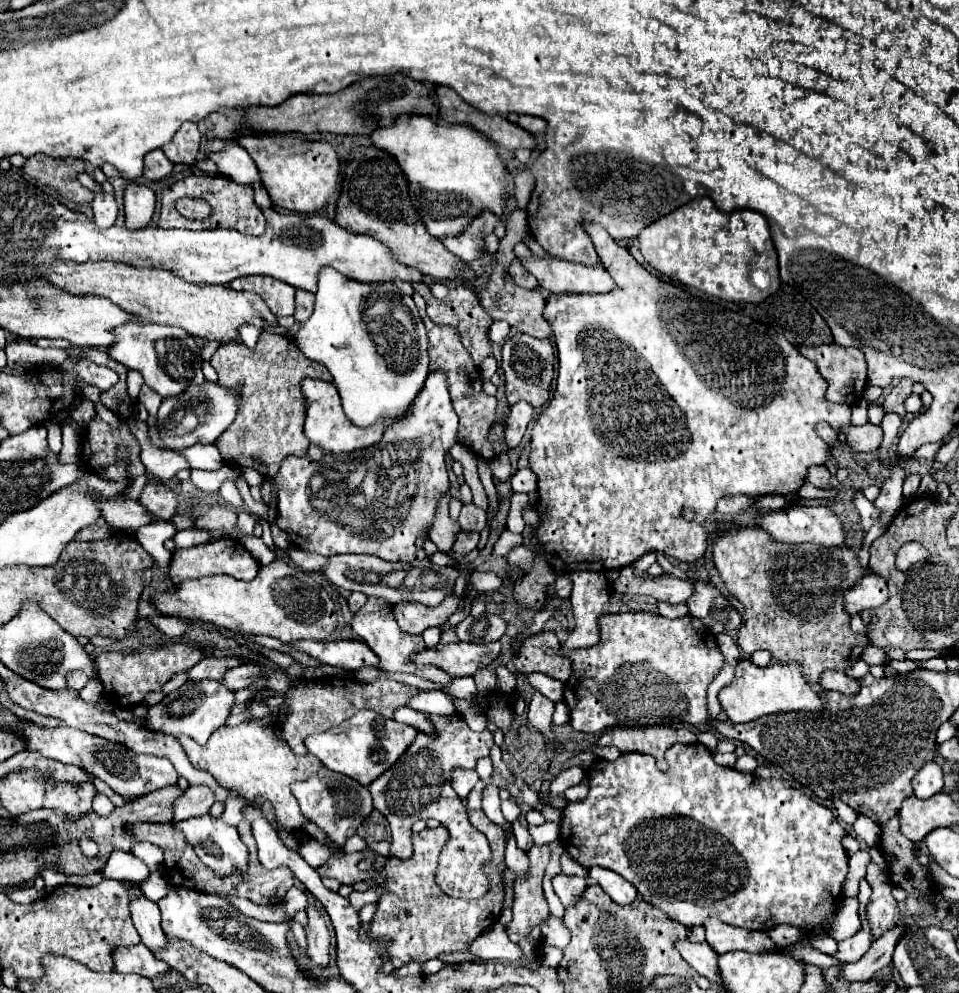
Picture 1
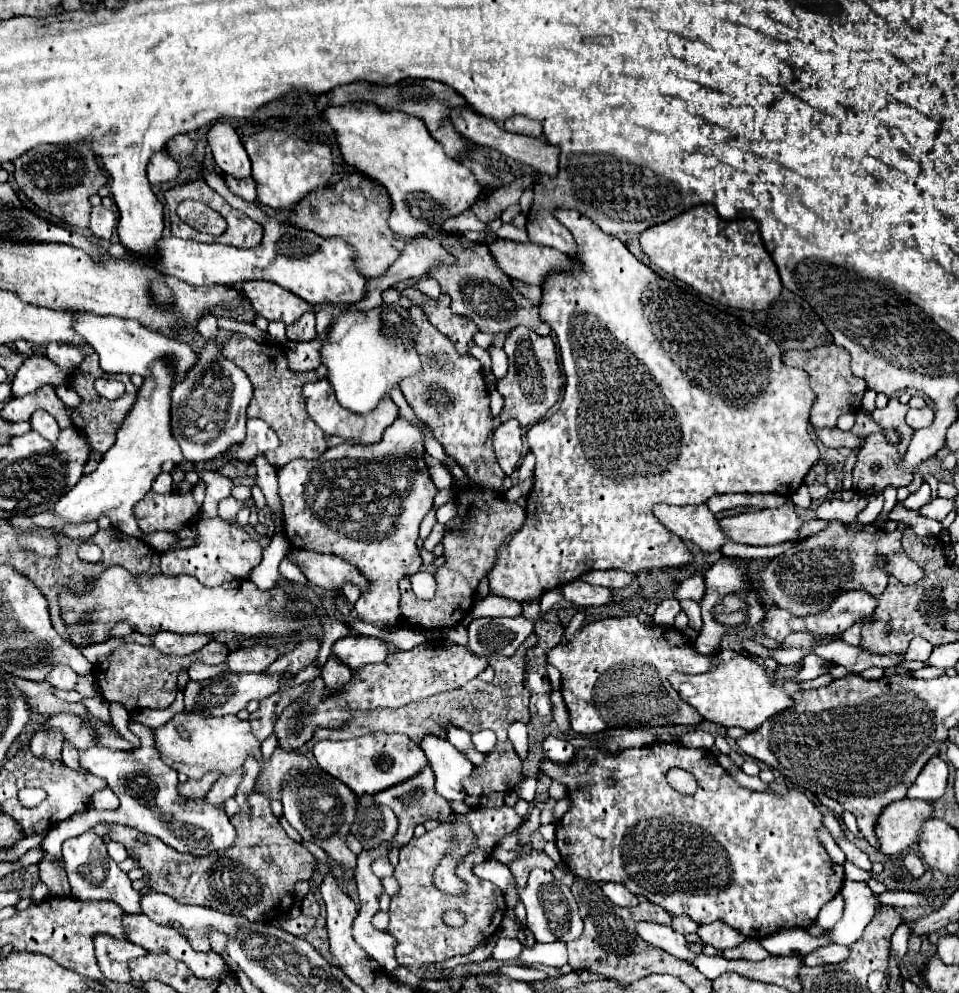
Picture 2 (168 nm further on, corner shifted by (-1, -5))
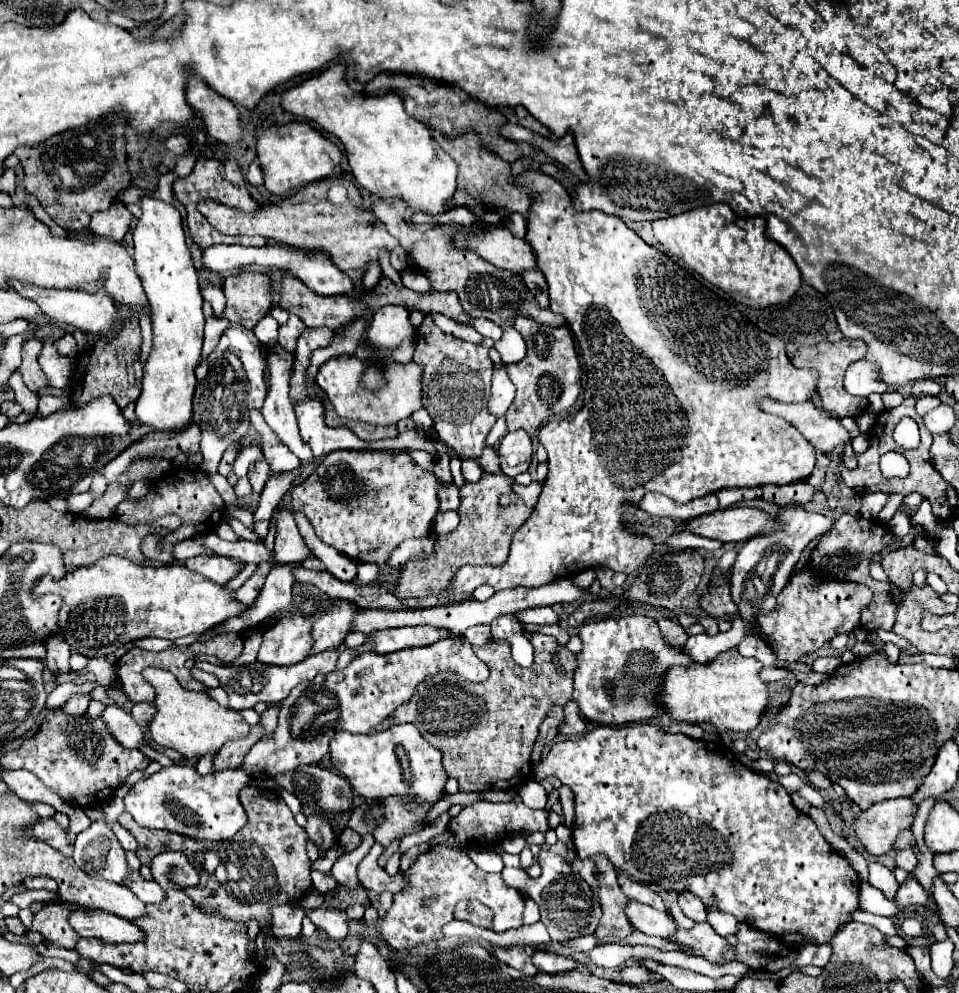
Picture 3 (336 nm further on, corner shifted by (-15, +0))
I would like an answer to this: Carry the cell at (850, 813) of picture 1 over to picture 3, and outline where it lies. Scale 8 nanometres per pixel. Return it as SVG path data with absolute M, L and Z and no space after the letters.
M807 771L807 783L815 789L831 789L831 781L821 771Z

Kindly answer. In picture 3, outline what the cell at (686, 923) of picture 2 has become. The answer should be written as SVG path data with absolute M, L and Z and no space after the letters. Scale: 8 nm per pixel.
M681 891L681 893L679 893L679 907L681 907L681 911L683 911L689 919L693 919L693 921L697 921L697 919L705 921L705 919L707 919L705 905L701 903L701 899L699 899L697 895L693 895L693 893L689 893L689 891Z

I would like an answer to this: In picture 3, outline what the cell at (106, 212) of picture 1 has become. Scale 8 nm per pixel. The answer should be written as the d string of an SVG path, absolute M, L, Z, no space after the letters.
M115 201L107 211L99 211L91 217L91 231L101 237L111 237L113 241L121 241L129 231L133 215L125 207L125 203Z

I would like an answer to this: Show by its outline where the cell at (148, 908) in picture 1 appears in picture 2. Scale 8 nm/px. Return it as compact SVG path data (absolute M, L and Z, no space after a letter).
M91 830L69 838L63 842L63 860L67 868L67 878L71 884L71 894L81 900L113 900L117 902L127 914L143 914L141 910L141 892L137 892L129 880L129 876L109 858L105 842L93 834Z

